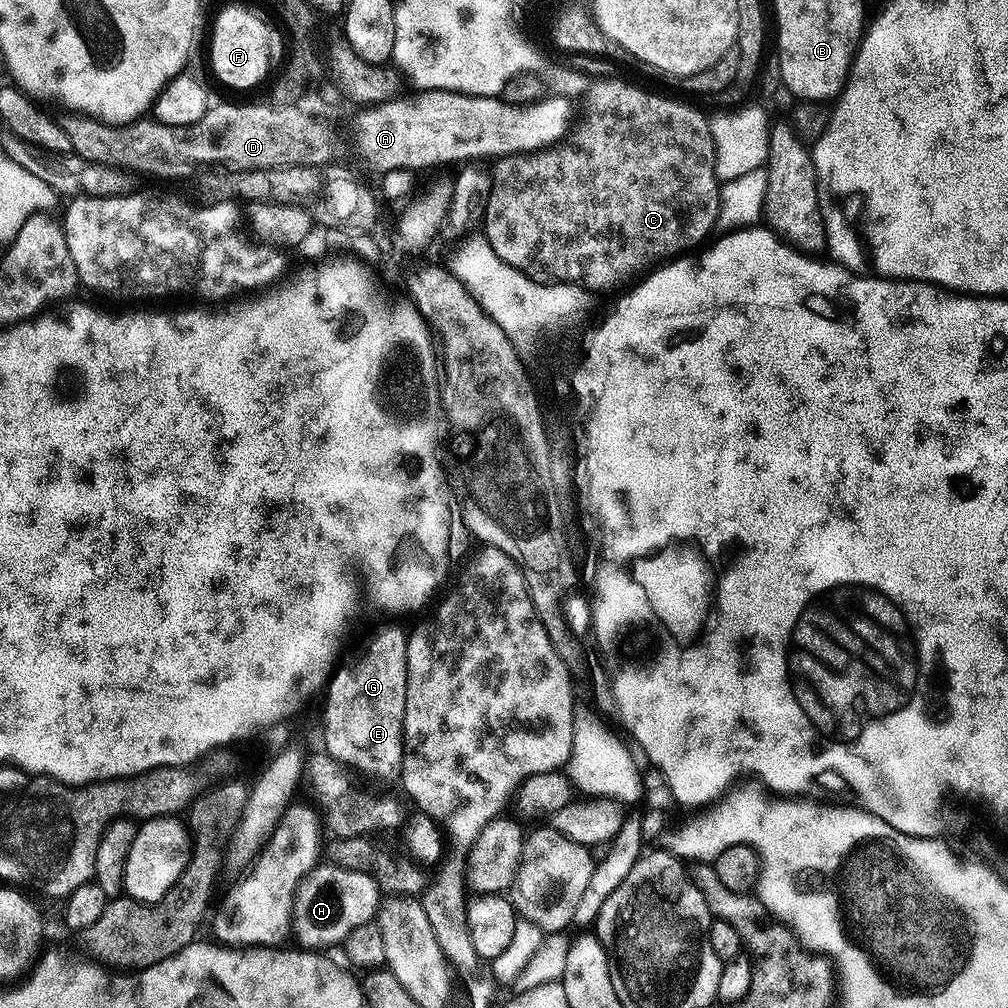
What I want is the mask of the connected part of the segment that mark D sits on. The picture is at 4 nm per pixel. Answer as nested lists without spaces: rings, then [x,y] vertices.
[[[213,103],[206,114],[190,126],[166,126],[155,118],[141,118],[130,124],[104,124],[83,114],[64,114],[59,121],[75,155],[111,168],[125,168],[141,177],[191,178],[205,166],[249,172],[295,164],[327,165],[332,156],[332,134],[323,124],[324,120],[304,108],[296,108],[295,103],[271,103]]]

